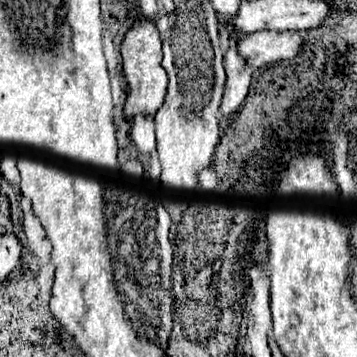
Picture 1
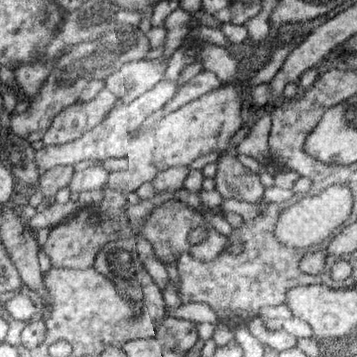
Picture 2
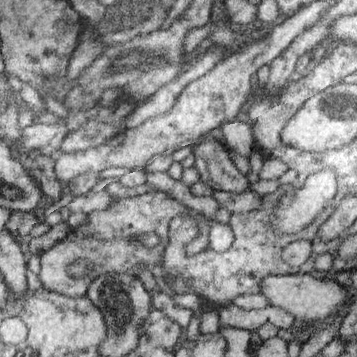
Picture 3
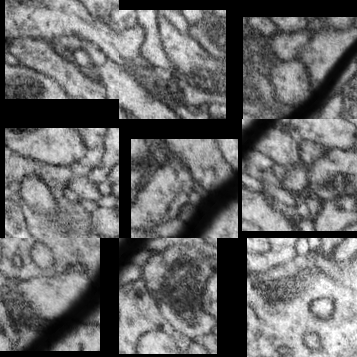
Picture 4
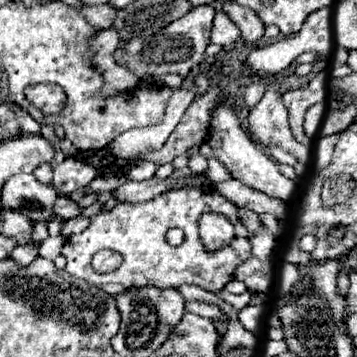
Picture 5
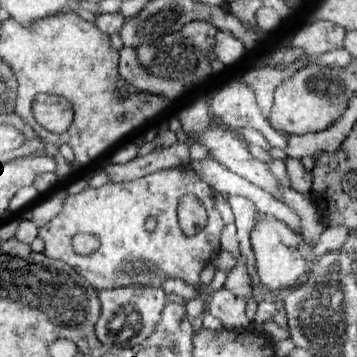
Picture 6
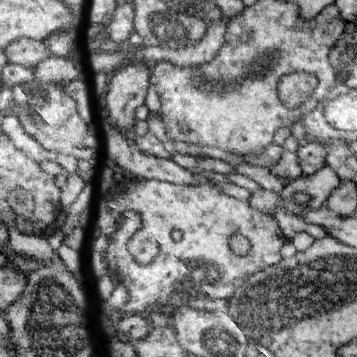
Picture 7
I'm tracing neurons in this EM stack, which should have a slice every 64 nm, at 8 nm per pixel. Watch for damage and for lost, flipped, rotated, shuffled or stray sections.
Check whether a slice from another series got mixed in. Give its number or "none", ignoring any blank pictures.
1

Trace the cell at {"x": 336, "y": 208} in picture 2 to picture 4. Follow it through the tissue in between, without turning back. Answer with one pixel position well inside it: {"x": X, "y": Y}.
{"x": 35, "y": 191}

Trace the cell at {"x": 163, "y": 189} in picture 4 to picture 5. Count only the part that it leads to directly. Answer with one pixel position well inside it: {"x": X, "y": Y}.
{"x": 247, "y": 161}

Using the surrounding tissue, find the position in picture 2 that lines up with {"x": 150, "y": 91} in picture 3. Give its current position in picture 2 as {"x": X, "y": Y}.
{"x": 141, "y": 116}

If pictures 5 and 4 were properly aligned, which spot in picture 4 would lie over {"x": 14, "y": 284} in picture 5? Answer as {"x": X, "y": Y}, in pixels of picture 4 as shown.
{"x": 348, "y": 270}

